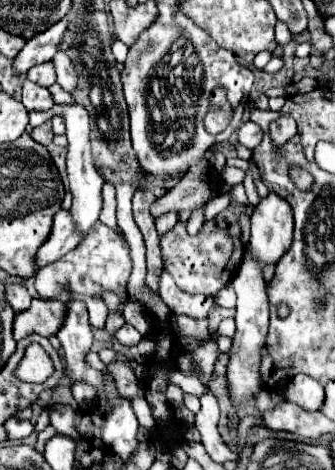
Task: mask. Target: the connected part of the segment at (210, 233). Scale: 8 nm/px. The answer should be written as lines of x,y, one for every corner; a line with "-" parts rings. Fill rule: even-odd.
231,203
217,217
205,221
205,225
197,235
187,233
185,221
179,221
171,231
161,235
159,245
161,245
163,269
175,279
179,289
187,293
203,293
203,295
215,297
217,291
235,277
245,253
245,247
241,241
241,225
239,225
239,217
243,213
251,215
253,205
241,207
237,203
-
227,265
229,265
229,271
227,271

